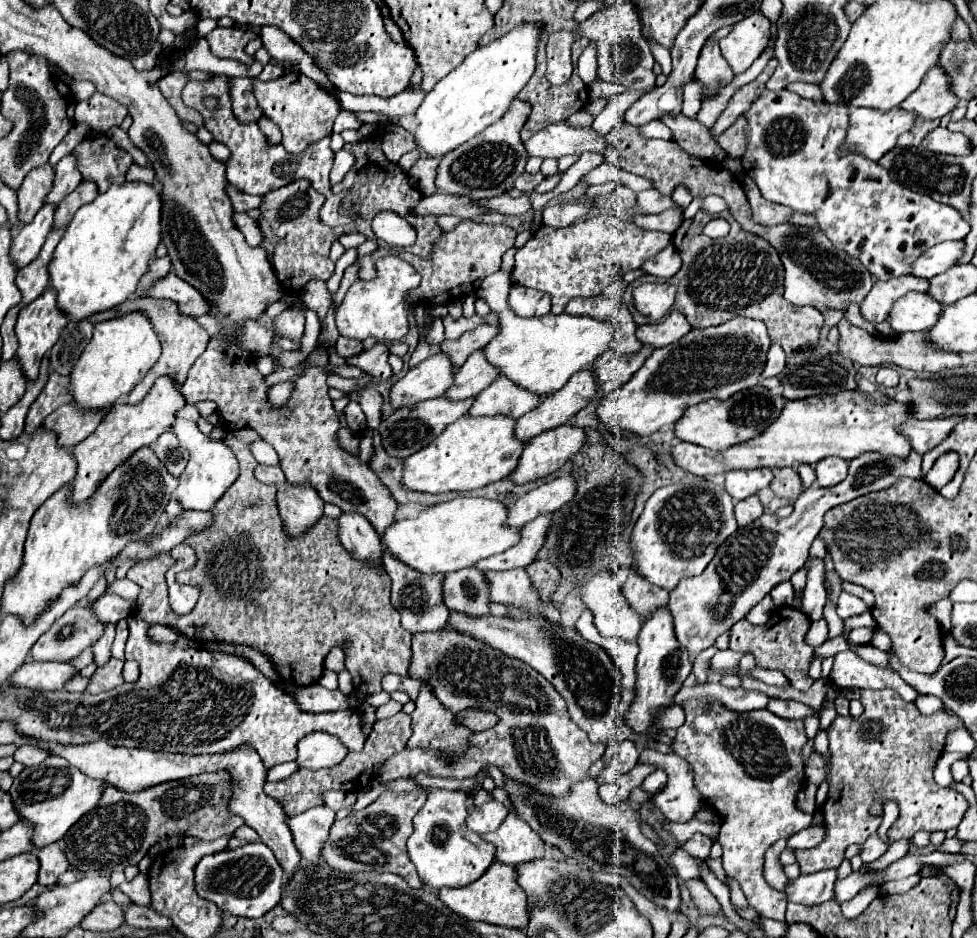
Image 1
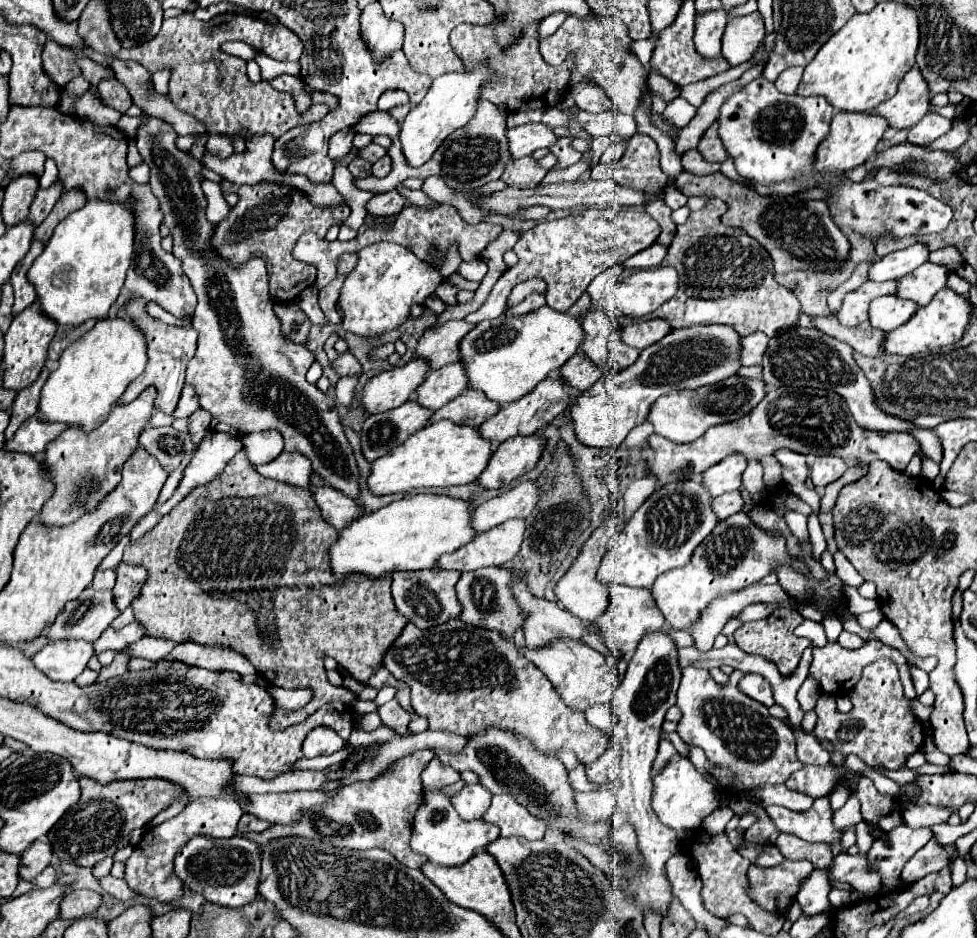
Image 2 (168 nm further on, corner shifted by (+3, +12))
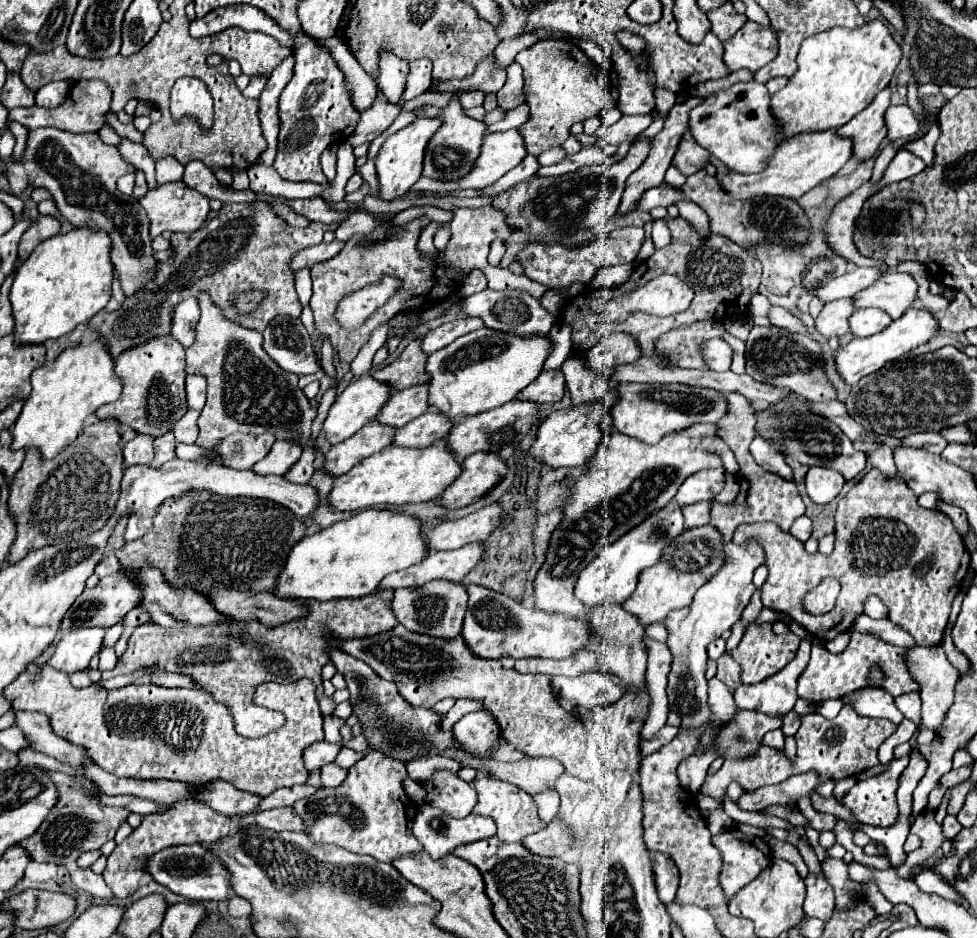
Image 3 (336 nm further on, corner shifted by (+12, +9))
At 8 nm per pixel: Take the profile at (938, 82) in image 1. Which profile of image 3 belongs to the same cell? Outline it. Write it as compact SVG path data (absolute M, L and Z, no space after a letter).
M885 87L869 107L855 115L849 123L839 127L839 135L853 137L853 153L859 159L869 159L877 153L881 141L887 137L885 111L891 105L891 89Z

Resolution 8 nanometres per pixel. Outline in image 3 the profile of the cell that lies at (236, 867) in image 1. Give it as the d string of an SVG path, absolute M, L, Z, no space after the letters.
M193 843L193 845L177 845L177 847L167 847L155 857L149 859L149 873L153 879L173 893L189 899L189 901L225 901L229 899L231 891L231 873L223 865L223 861L205 845Z

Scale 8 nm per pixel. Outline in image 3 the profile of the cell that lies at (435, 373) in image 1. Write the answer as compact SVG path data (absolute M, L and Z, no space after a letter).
M361 375L359 379L353 379L335 399L335 403L329 409L329 415L323 423L323 431L327 435L327 439L335 445L347 437L351 437L355 431L359 431L367 421L375 419L375 415L379 413L379 409L389 401L391 397L391 387L383 381L373 379L371 375Z

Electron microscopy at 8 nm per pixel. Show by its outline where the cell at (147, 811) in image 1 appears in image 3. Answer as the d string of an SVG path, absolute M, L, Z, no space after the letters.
M51 773L53 783L59 787L59 803L55 811L47 815L41 823L41 829L31 835L31 839L23 839L23 847L29 851L33 861L47 861L55 865L73 865L81 853L101 849L103 843L111 841L121 827L123 821L129 817L127 807L107 807L97 799L97 785L83 775L67 775L67 773Z

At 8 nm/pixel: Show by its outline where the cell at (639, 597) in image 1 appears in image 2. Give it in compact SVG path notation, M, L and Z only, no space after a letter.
M628 586L610 588L608 610L602 616L598 616L592 624L598 628L604 644L608 646L608 650L612 652L616 660L624 660L632 656L632 652L636 650L636 644L640 644L640 638L644 638L648 632L658 632L666 628L666 620L662 612L656 608L650 596L650 590L648 588L628 588Z

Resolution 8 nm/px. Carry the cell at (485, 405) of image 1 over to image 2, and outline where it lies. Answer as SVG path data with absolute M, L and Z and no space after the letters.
M464 390L458 398L450 400L446 406L436 410L428 424L434 424L438 420L452 420L454 424L466 424L466 426L480 426L488 416L494 416L494 412L500 410L500 404L484 398L484 394L476 390Z

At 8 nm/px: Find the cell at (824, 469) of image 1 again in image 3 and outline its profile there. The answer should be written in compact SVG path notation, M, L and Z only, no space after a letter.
M811 467L805 477L807 495L819 505L829 503L835 495L839 495L843 483L845 483L843 475L827 467Z

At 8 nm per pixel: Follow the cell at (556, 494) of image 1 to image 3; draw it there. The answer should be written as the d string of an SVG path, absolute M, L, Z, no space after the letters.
M491 503L467 517L443 521L427 533L429 549L459 549L473 541L485 541L499 527L501 515L503 507L499 503Z

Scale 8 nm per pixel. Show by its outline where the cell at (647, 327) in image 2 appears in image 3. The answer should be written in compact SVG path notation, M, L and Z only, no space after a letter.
M611 333L605 335L595 347L587 351L587 363L601 371L607 379L613 375L613 369L621 363L631 363L641 357L641 347L635 335L631 333Z

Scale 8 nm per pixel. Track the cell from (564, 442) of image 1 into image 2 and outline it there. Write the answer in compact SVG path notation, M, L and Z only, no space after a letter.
M516 436L500 444L476 484L480 488L502 488L518 476L532 470L544 450L544 438L540 436Z

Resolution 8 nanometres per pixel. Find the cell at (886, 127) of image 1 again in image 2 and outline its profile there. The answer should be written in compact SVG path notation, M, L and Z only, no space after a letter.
M834 112L830 132L816 148L816 172L848 172L872 156L880 144L882 134L886 132L888 124L880 116L870 116L862 112Z

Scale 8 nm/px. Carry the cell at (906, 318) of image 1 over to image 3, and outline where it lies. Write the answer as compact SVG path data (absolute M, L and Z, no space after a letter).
M857 309L851 315L849 325L851 325L851 333L855 337L869 337L869 335L875 335L875 333L883 331L885 327L889 327L891 321L893 319L885 311L879 311L879 309Z

